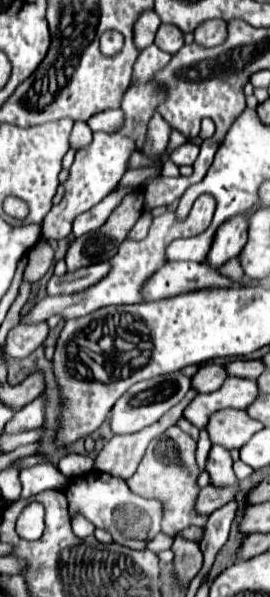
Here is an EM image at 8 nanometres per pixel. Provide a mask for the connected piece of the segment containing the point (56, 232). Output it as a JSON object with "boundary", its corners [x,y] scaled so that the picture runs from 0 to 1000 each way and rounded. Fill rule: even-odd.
{"boundary":[[[556,75],[556,79],[519,85],[511,102],[496,106],[489,139],[459,152],[452,176],[444,176],[444,183],[459,186],[459,209],[422,223],[385,223],[385,219],[348,223],[341,240],[281,253],[281,266],[274,266],[274,273],[259,280],[259,296],[244,303],[244,323],[230,330],[230,340],[200,343],[178,353],[178,360],[163,363],[163,384],[156,384],[163,400],[222,404],[222,400],[259,397],[267,370],[296,357],[311,357],[311,353],[341,350],[348,343],[363,343],[400,323],[415,323],[430,317],[430,310],[444,307],[444,300],[474,286],[481,260],[496,253],[533,250],[548,206],[556,206],[563,193],[578,189],[585,176],[615,166],[607,146],[570,129],[578,129],[585,119],[600,119],[600,112],[615,112],[615,106],[630,106],[630,99],[637,99],[637,92],[615,89],[615,85],[593,85],[578,75]]]}

